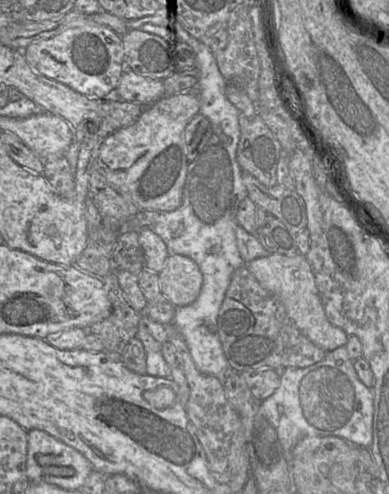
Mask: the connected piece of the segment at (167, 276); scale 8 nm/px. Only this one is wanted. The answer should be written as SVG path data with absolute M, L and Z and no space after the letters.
M169 254L158 275L162 294L175 307L190 305L199 296L203 276L191 258Z

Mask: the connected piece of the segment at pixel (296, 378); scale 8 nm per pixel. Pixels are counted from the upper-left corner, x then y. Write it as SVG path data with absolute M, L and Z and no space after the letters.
M341 346L327 352L321 361L309 367L286 367L283 375L280 376L278 388L261 402L259 410L275 428L288 464L291 464L293 447L302 438L309 436L335 436L364 448L370 448L373 441L373 392L359 379L353 363L346 346Z

